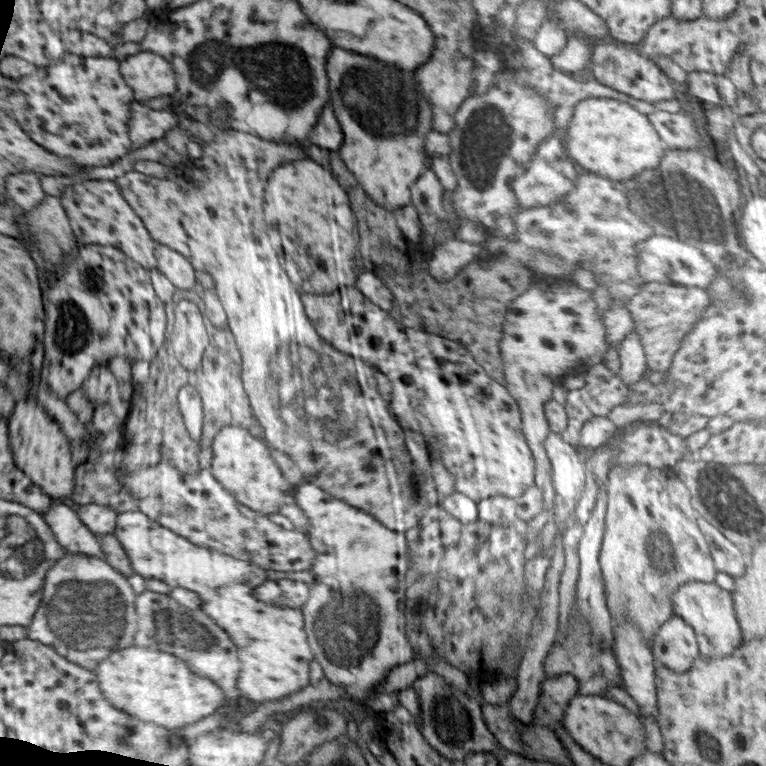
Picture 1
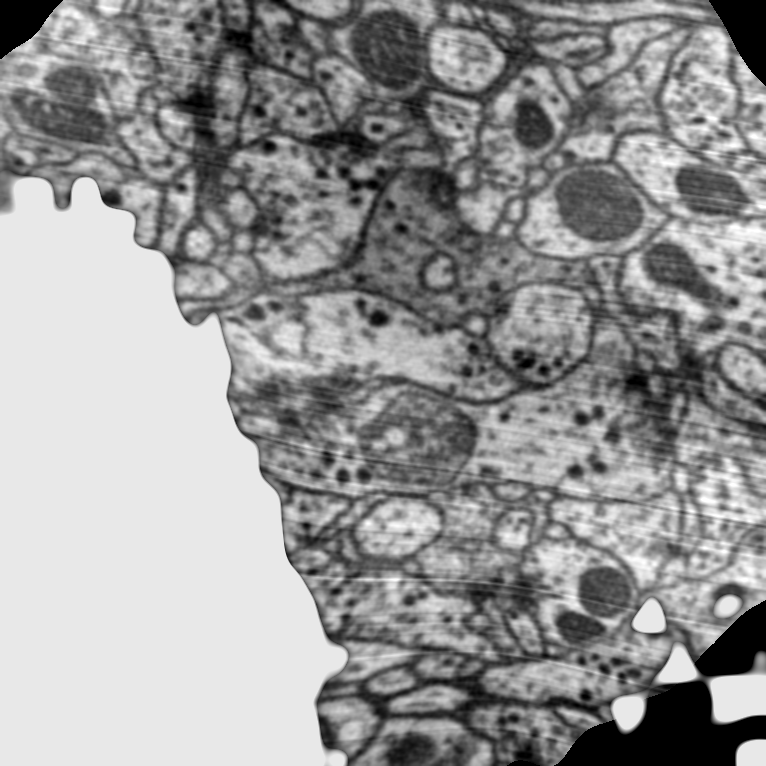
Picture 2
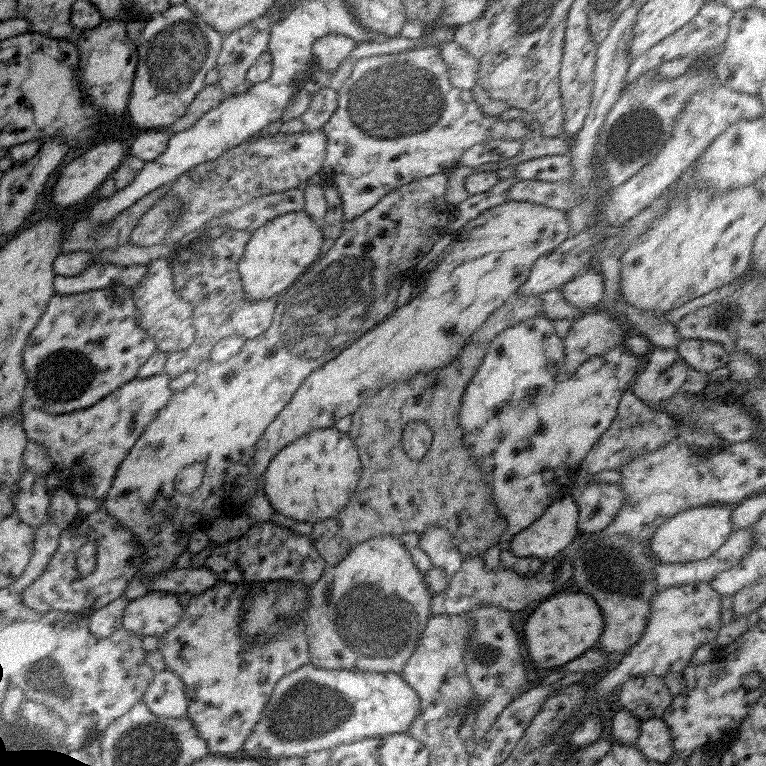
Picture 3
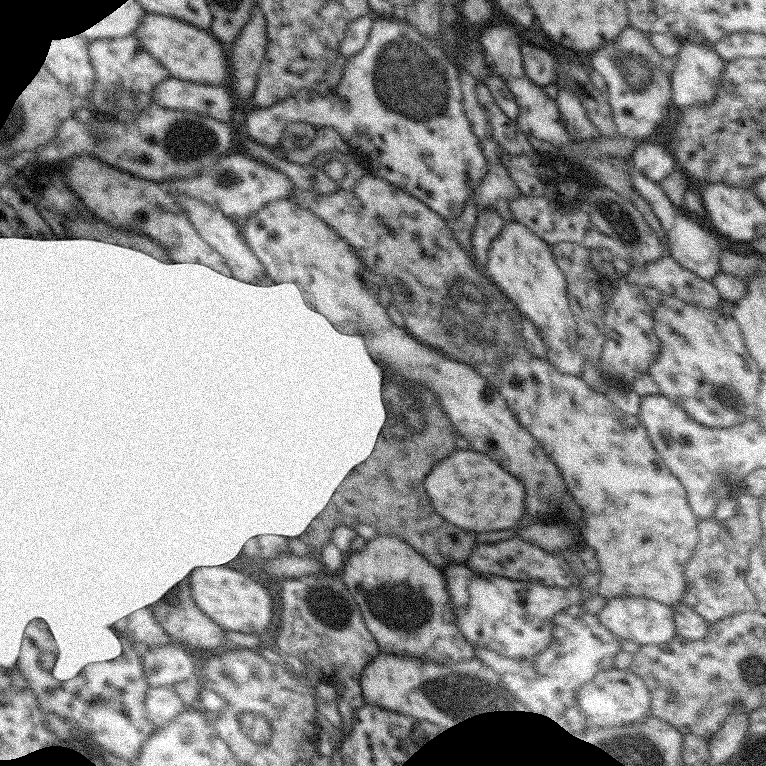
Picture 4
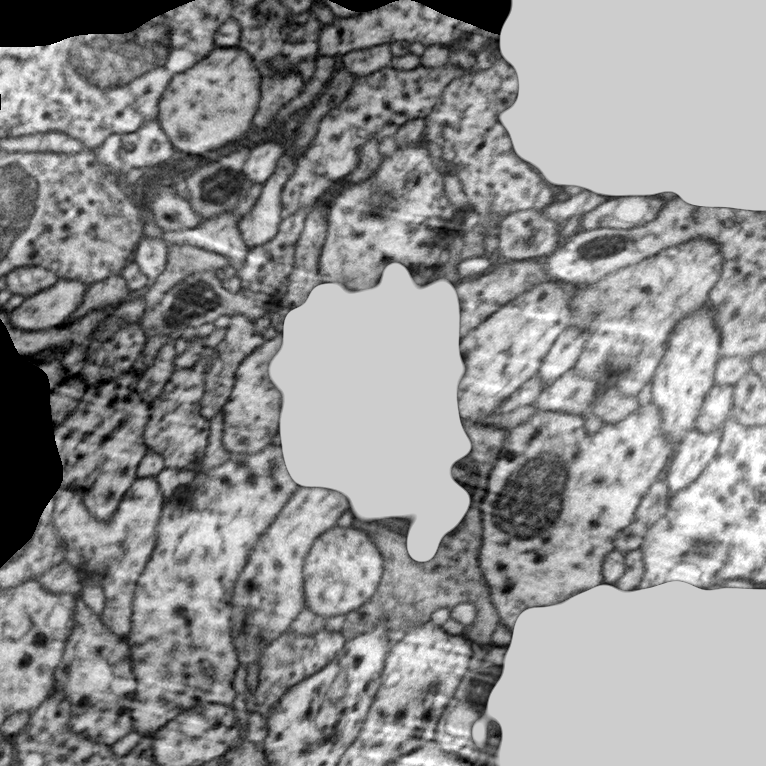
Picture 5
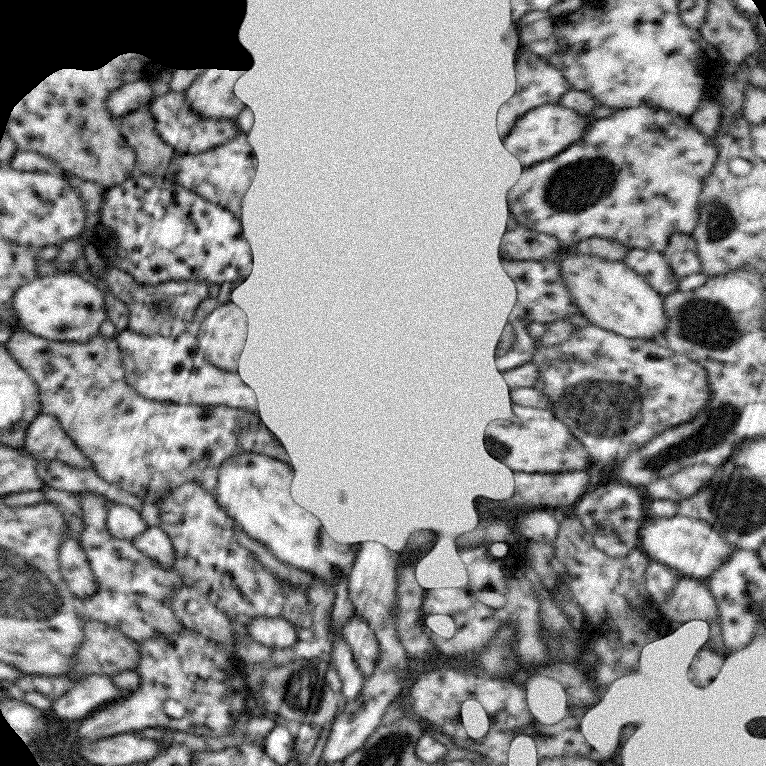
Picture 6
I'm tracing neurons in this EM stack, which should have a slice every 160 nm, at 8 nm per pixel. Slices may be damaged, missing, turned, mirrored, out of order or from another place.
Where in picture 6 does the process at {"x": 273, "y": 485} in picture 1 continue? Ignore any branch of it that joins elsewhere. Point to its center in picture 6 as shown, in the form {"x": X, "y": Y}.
{"x": 297, "y": 519}

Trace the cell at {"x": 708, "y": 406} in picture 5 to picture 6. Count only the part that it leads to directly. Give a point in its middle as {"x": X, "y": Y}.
{"x": 654, "y": 271}

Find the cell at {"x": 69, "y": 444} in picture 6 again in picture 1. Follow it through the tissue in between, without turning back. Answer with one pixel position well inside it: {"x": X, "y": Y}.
{"x": 98, "y": 213}

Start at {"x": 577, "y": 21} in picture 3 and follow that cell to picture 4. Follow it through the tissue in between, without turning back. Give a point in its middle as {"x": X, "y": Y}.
{"x": 249, "y": 50}

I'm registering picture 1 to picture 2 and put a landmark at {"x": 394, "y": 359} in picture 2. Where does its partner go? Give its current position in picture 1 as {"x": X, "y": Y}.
{"x": 385, "y": 362}

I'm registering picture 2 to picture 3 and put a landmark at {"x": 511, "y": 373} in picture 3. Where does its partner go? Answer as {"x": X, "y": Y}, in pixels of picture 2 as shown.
{"x": 314, "y": 242}

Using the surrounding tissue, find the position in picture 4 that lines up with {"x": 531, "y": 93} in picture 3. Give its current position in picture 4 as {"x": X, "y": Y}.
{"x": 288, "y": 63}

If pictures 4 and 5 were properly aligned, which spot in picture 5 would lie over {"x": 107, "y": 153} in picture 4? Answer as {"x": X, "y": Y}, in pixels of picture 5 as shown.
{"x": 704, "y": 213}

